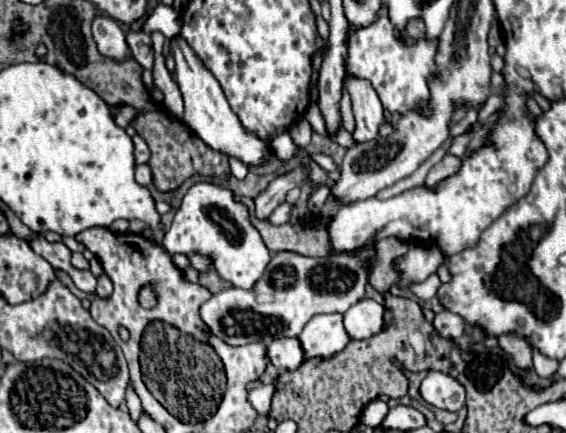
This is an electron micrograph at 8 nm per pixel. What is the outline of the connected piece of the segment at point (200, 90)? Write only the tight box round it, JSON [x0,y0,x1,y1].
[169,37,269,165]

